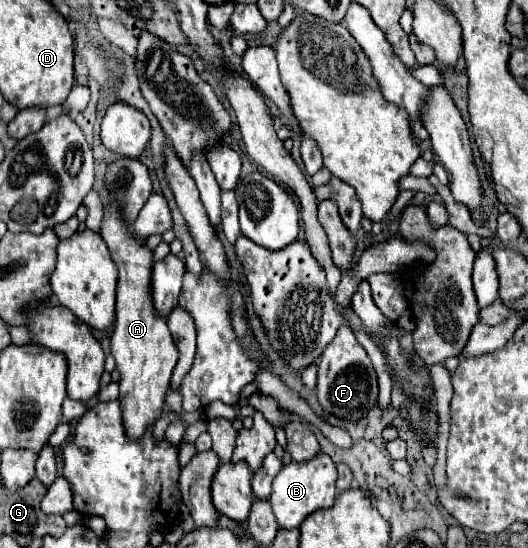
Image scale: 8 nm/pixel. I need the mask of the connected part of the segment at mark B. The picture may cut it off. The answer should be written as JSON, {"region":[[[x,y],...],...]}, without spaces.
{"region":[[[317,454],[311,460],[289,462],[287,466],[283,466],[283,470],[279,470],[279,474],[275,476],[273,492],[269,498],[277,524],[285,530],[291,530],[291,528],[301,526],[301,522],[311,512],[321,510],[321,508],[331,508],[333,500],[337,496],[335,480],[337,480],[337,468],[327,454]]]}

